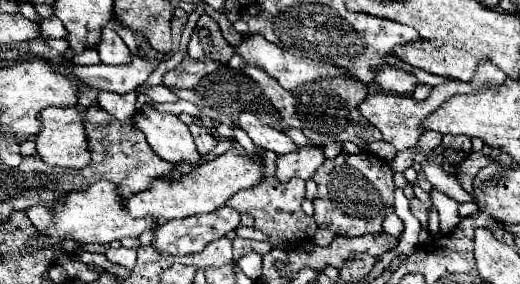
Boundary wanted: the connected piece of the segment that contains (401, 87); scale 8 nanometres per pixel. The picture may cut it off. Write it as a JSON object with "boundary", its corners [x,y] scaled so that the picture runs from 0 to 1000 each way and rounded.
{"boundary":[[[740,232],[740,246],[733,246],[733,261],[725,261],[725,303],[733,303],[733,317],[740,324],[760,324],[771,338],[790,331],[810,289],[783,246],[760,239],[760,232]]]}

